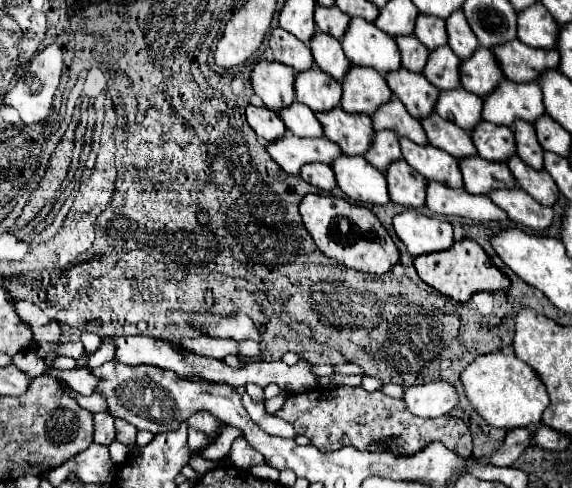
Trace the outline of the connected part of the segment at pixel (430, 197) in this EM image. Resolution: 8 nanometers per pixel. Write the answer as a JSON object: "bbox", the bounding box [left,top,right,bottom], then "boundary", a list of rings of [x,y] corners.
{"bbox":[425,181,507,221],"boundary":[[[427,181],[425,207],[435,215],[467,217],[473,221],[503,221],[507,219],[487,195],[469,195],[465,189],[451,189],[437,181]]]}

